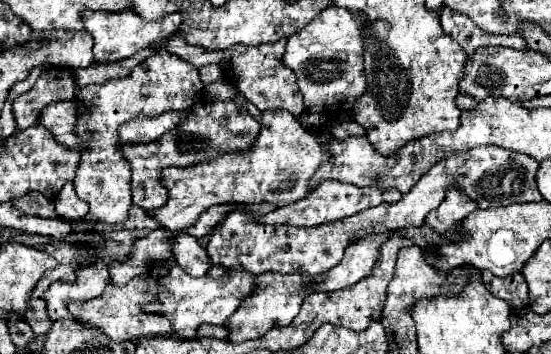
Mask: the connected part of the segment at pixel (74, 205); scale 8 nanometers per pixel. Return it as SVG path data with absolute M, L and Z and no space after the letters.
M65 183L63 189L59 191L57 199L55 199L55 211L57 211L57 215L59 215L61 219L71 221L71 219L81 219L81 217L85 217L87 209L89 209L89 203L81 201L81 199L77 197L73 183Z

